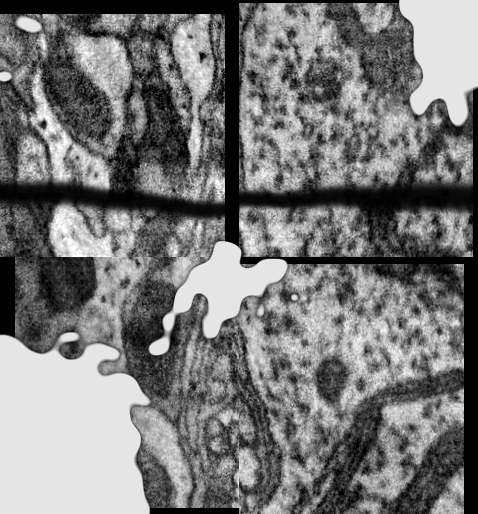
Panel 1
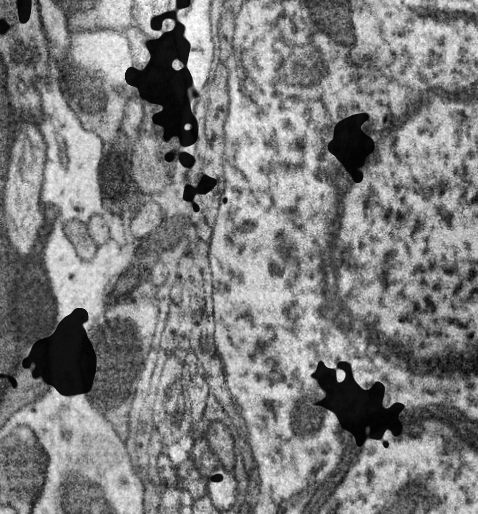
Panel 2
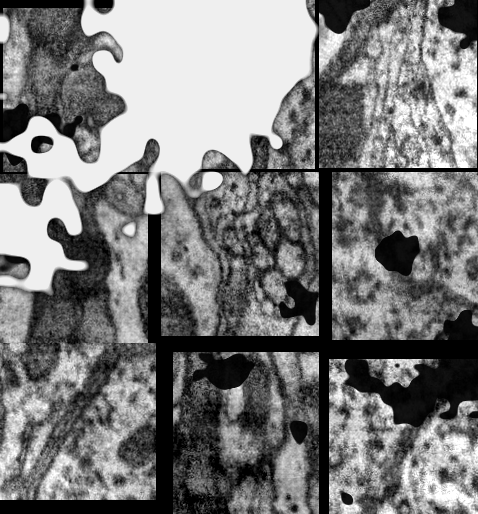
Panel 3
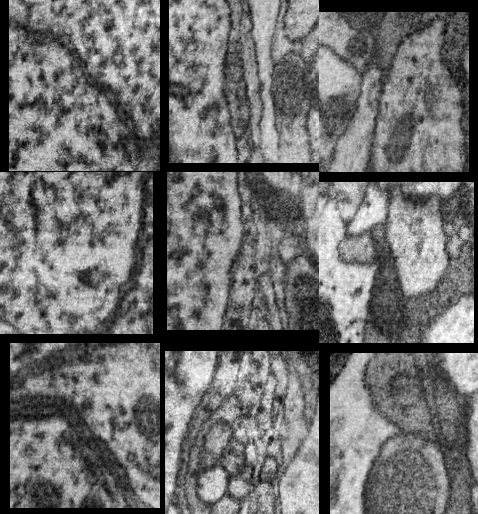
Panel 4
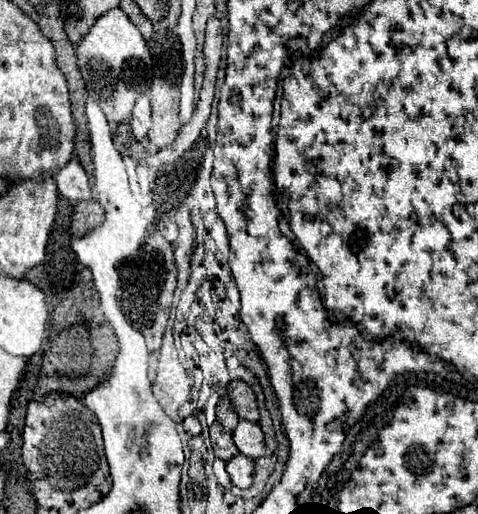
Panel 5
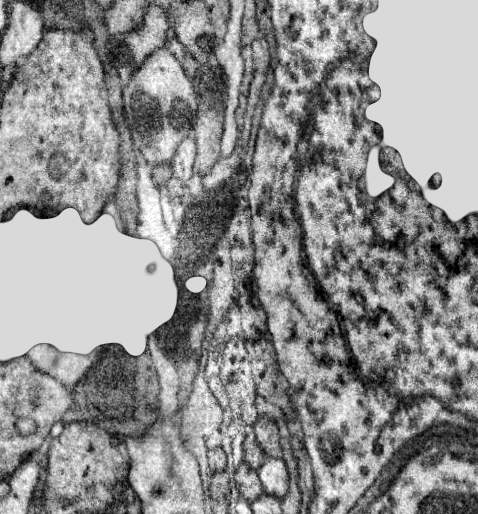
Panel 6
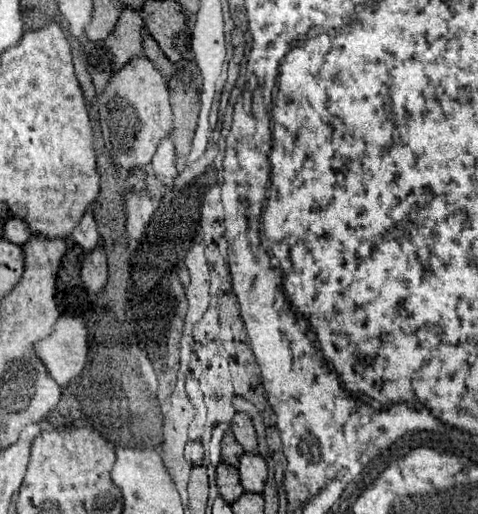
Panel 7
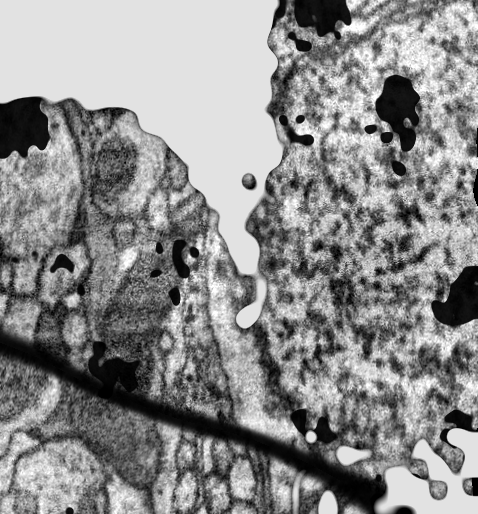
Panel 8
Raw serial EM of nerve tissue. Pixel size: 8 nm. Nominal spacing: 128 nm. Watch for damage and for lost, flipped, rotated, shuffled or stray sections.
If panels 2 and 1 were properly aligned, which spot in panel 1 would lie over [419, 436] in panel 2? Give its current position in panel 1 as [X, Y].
[443, 404]

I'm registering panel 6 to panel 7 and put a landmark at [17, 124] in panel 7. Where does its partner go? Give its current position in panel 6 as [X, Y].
[47, 124]

